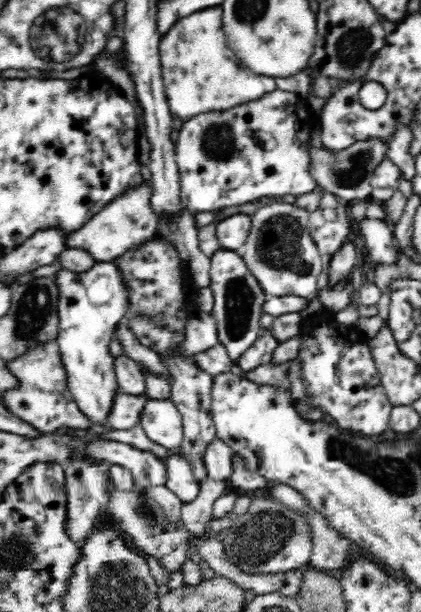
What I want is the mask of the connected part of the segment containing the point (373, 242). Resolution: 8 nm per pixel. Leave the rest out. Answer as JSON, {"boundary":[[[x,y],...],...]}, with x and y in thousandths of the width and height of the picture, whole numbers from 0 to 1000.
{"boundary":[[[865,358],[850,364],[862,384],[865,407],[876,420],[903,433],[931,433],[945,426],[950,410],[936,391],[933,373],[924,361]]]}

